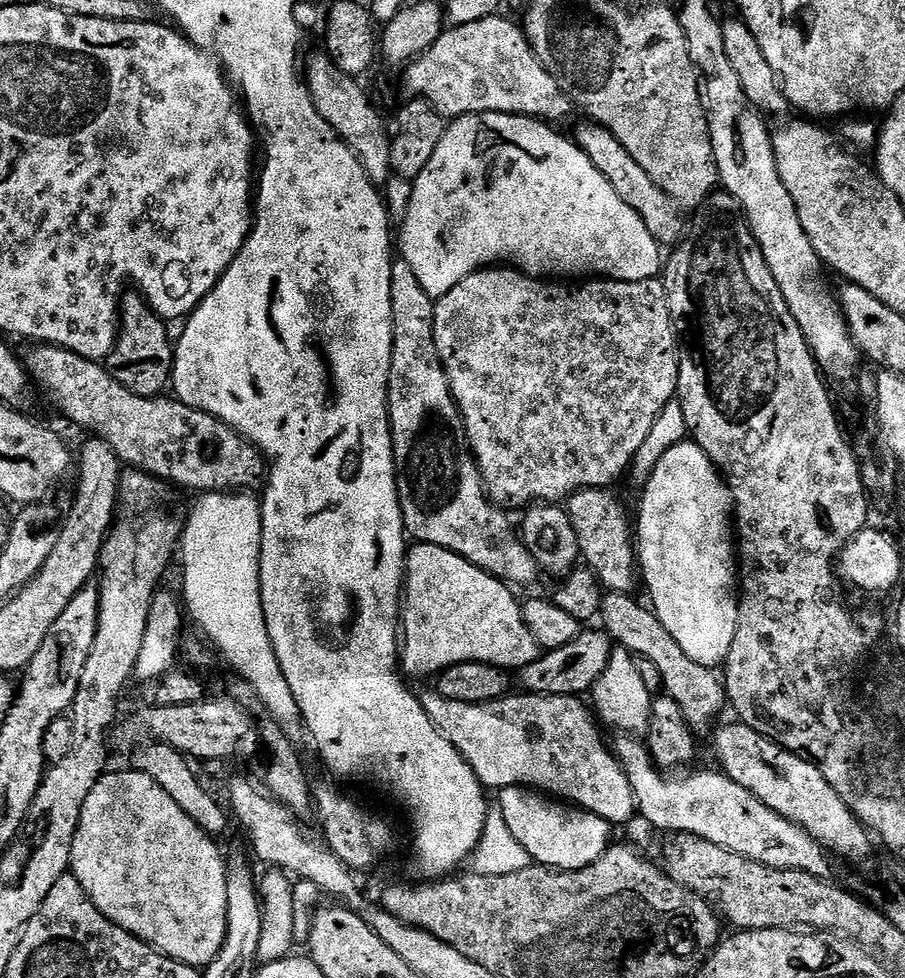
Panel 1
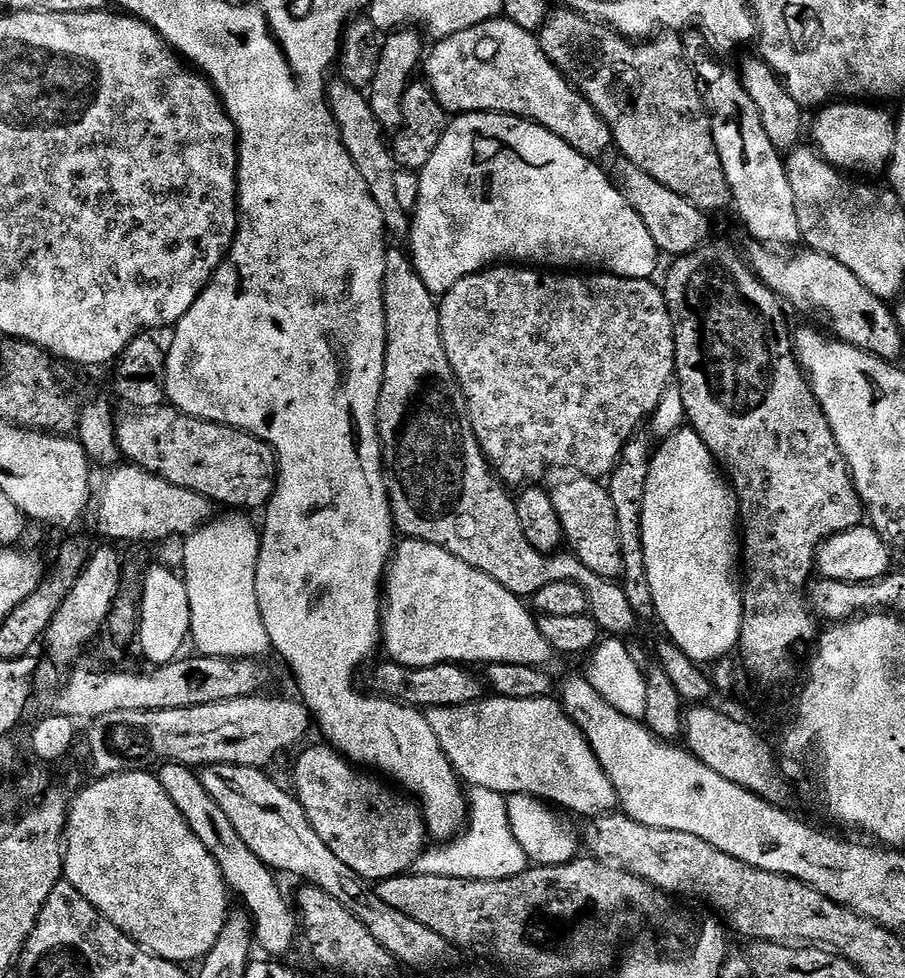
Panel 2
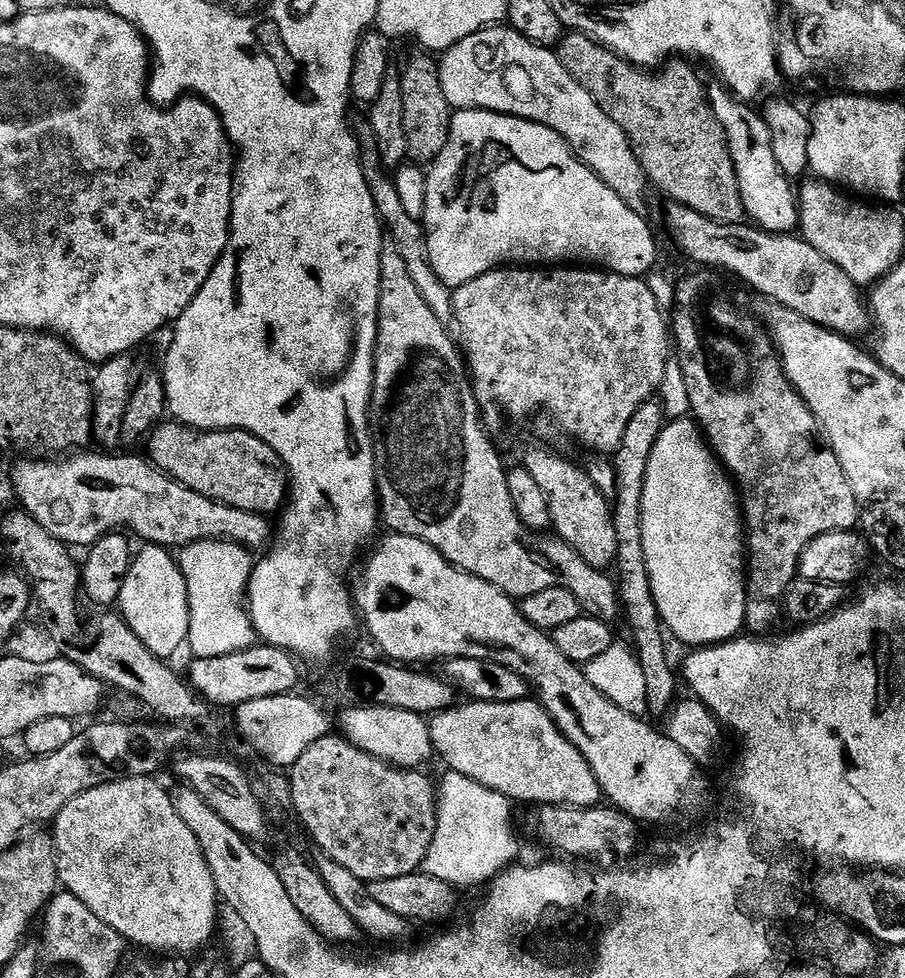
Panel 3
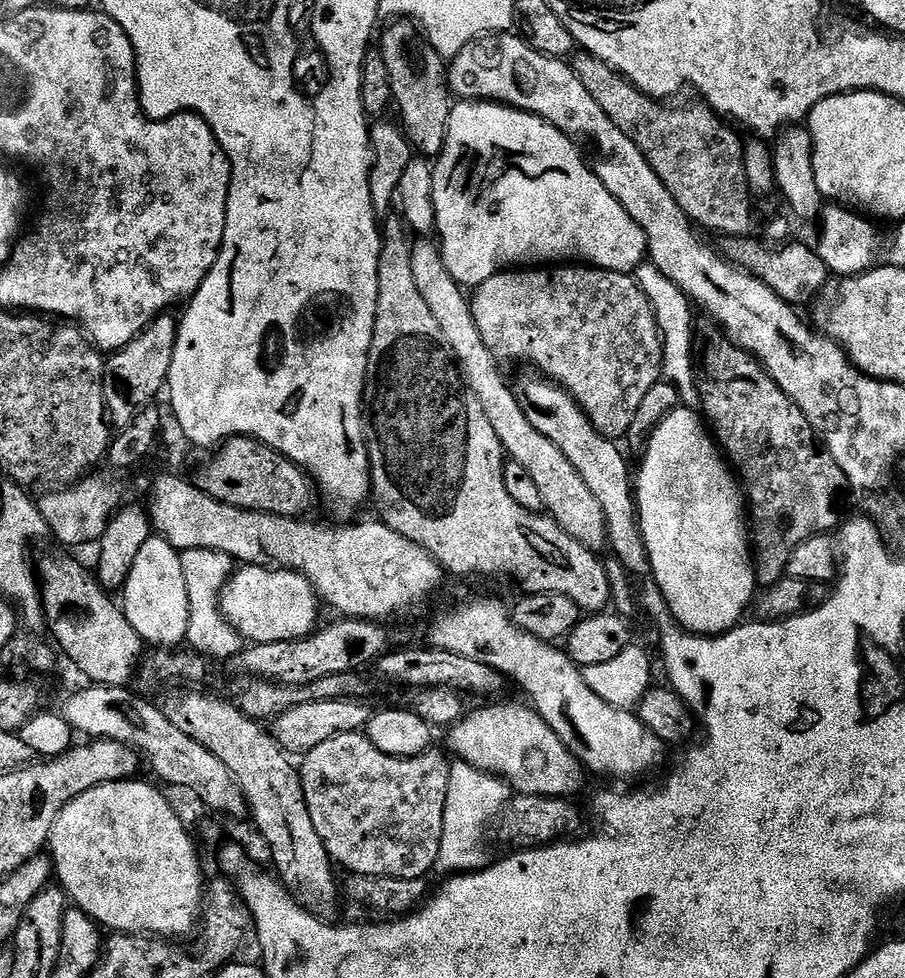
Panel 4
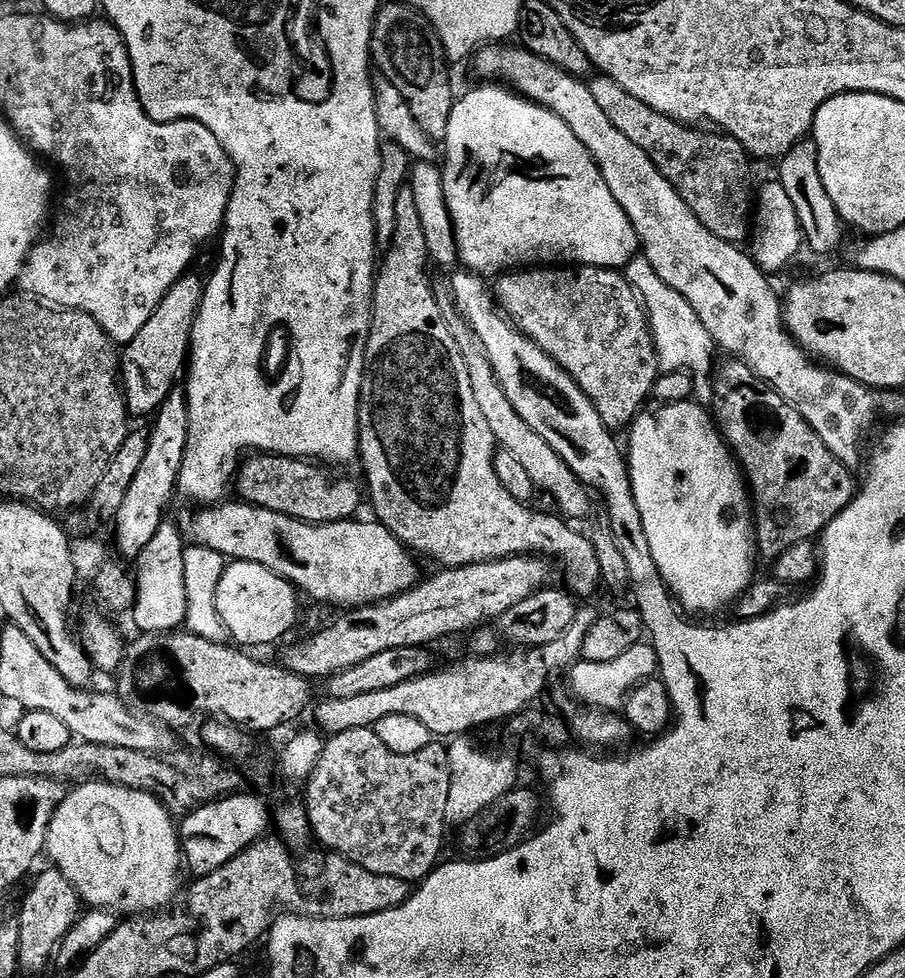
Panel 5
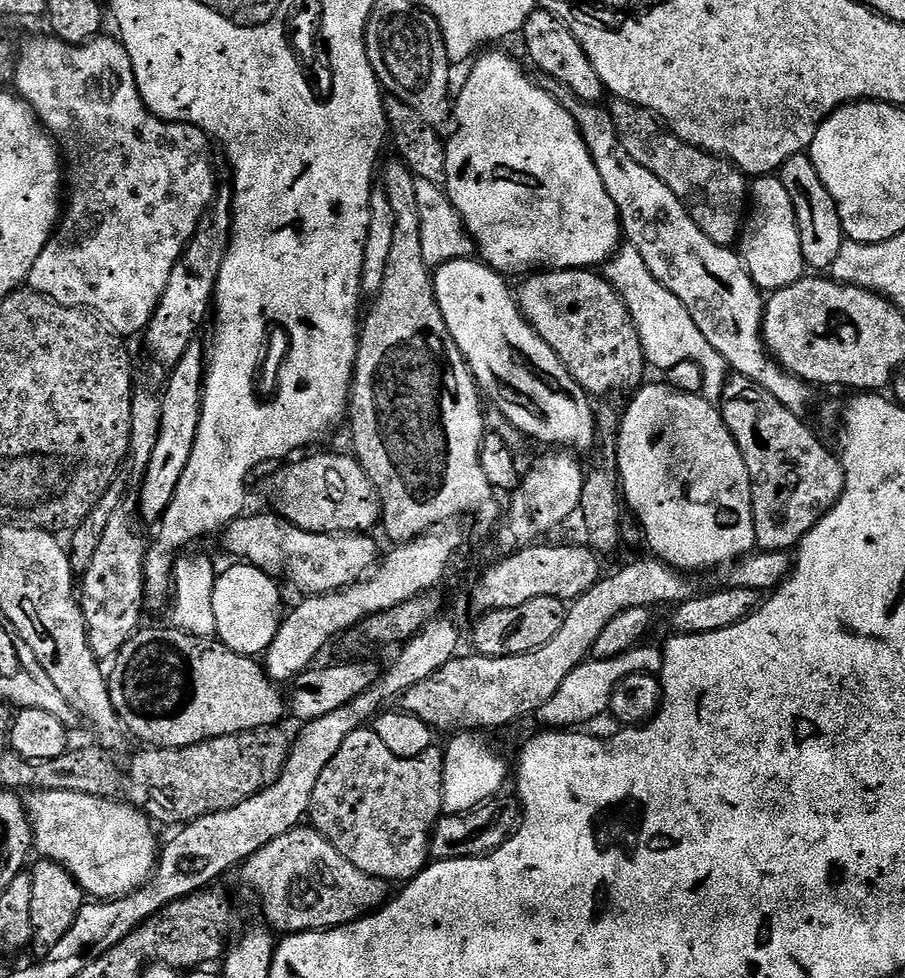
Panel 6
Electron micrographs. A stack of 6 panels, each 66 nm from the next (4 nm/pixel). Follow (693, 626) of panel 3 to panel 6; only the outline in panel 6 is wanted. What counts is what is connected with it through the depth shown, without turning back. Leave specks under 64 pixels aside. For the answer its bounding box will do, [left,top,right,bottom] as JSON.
[617,383,756,574]

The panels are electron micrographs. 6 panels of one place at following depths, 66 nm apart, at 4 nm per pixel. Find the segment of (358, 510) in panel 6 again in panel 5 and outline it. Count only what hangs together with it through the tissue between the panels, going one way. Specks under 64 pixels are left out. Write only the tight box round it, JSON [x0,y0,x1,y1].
[234,454,361,524]

